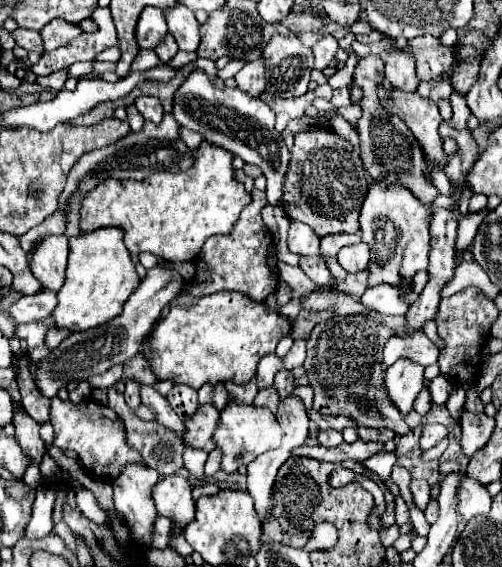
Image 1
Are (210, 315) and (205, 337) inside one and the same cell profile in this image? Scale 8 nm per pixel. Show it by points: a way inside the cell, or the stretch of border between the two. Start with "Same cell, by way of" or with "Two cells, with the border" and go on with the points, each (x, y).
Same cell, by way of (200, 326)

